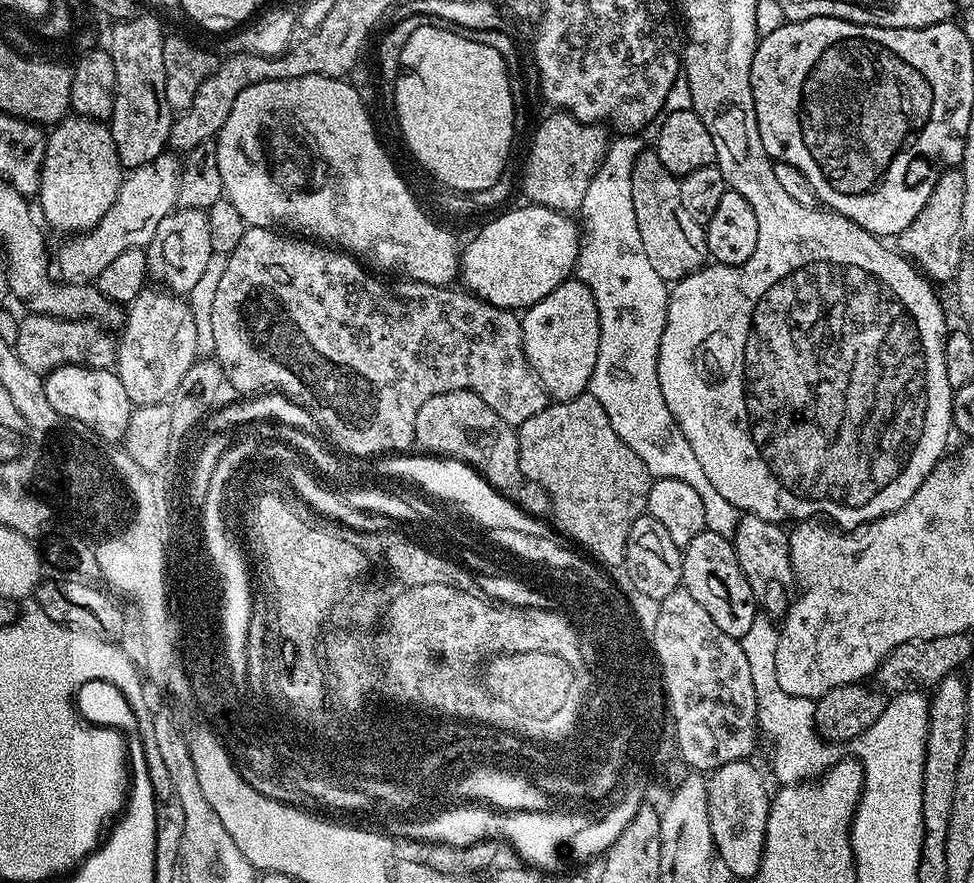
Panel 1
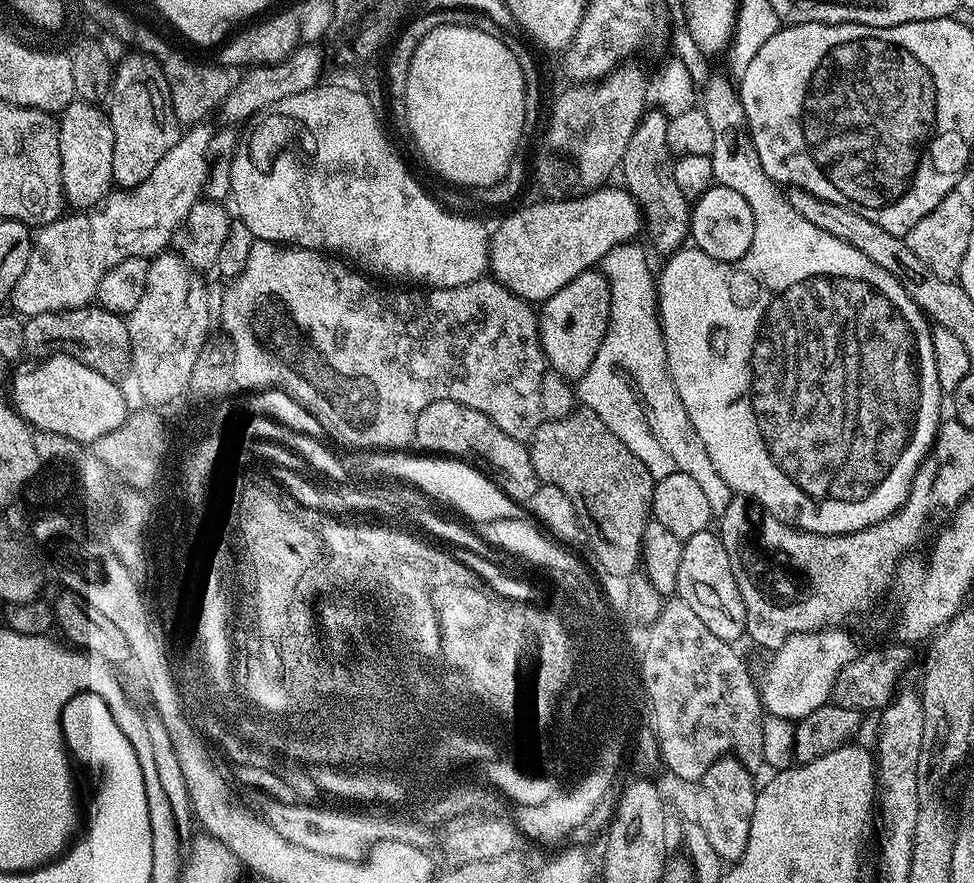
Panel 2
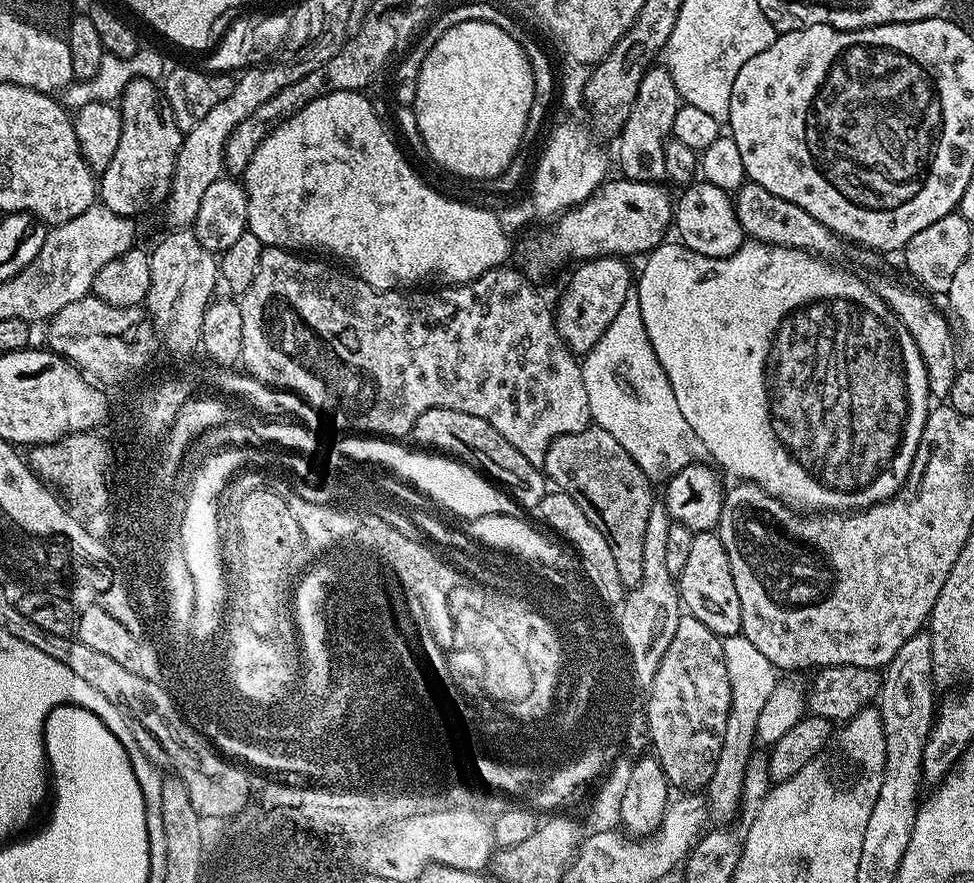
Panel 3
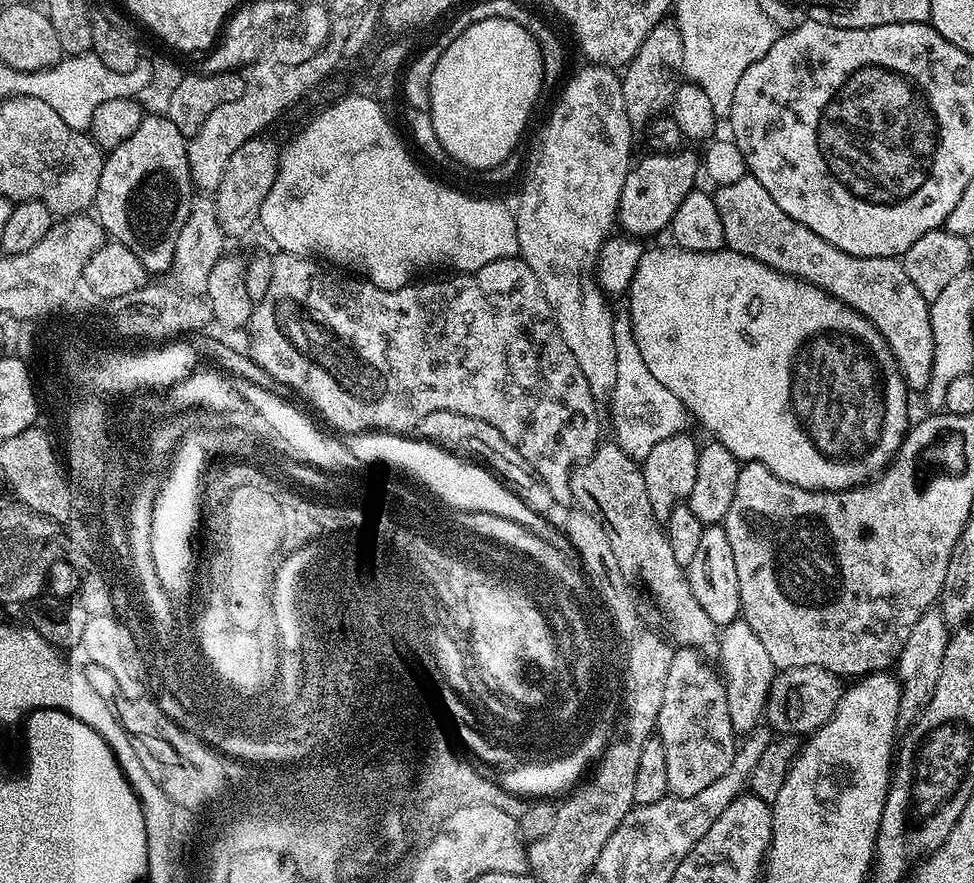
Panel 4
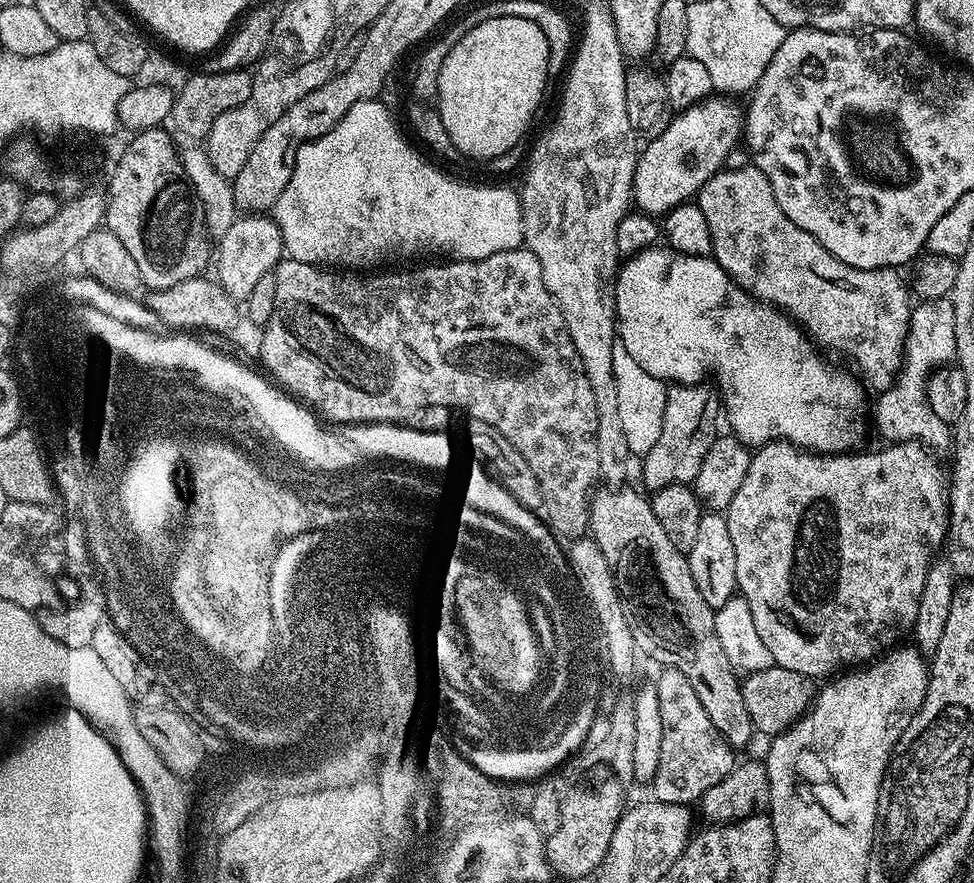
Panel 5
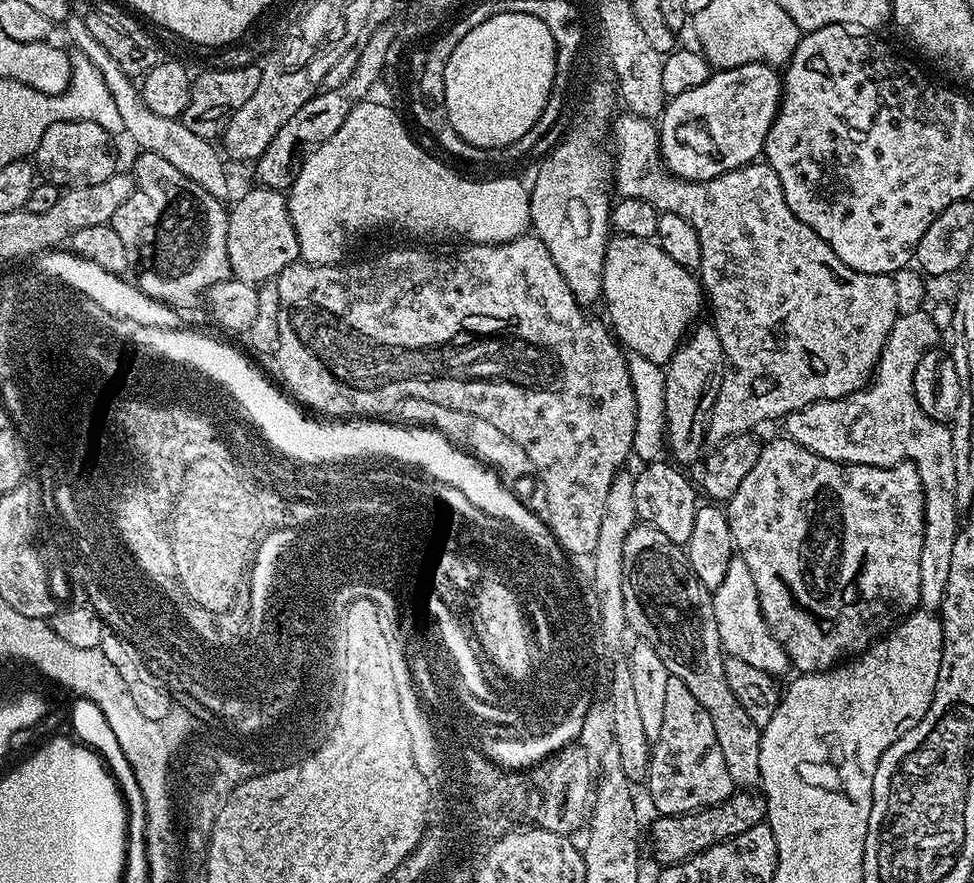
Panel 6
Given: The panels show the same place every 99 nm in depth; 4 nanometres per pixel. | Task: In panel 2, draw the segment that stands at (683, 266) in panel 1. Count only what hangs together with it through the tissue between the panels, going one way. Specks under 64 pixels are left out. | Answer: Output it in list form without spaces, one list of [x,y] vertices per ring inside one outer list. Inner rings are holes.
[[[659,110],[645,111],[644,117],[636,124],[634,134],[630,134],[626,154],[622,154],[618,169],[619,175],[624,175],[623,187],[646,213],[646,236],[648,232],[653,246],[663,254],[679,252],[690,236],[690,202],[682,196],[674,182],[674,156],[668,151],[666,142],[668,122],[669,118]]]

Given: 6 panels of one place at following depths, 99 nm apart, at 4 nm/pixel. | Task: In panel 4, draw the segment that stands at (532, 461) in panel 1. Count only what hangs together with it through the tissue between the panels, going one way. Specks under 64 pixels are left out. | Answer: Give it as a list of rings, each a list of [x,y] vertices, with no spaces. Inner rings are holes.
[[[601,443],[595,454],[583,464],[577,464],[572,472],[572,498],[583,511],[603,519],[618,545],[616,557],[620,559],[620,564],[632,566],[635,572],[640,572],[641,585],[652,591],[652,604],[660,619],[659,631],[677,649],[690,648],[704,658],[719,657],[718,625],[710,622],[706,610],[698,606],[698,598],[694,598],[694,590],[690,590],[685,565],[674,558],[665,529],[654,510],[650,510],[641,465],[626,455],[619,444]]]

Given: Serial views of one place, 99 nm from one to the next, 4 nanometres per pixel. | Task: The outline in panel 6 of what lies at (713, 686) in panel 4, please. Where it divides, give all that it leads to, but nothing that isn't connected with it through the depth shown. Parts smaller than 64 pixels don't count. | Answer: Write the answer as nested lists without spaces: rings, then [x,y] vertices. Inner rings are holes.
[[[669,676],[666,682],[666,706],[662,709],[662,730],[658,738],[651,745],[646,786],[648,796],[652,799],[655,810],[662,816],[677,816],[687,812],[697,812],[700,808],[709,808],[731,796],[734,785],[730,774],[726,774],[726,758],[722,758],[722,750],[718,746],[718,734],[714,734],[714,722],[710,722],[710,714],[690,694],[686,682],[677,676]]]

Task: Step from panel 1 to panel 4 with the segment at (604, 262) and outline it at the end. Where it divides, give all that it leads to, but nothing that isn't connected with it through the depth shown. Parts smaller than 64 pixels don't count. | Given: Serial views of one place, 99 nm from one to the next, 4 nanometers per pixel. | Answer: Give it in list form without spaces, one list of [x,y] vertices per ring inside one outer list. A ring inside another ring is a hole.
[[[620,314],[612,321],[614,326],[614,350],[616,351],[616,365],[618,366],[618,378],[614,382],[614,390],[610,397],[612,404],[612,432],[615,443],[626,455],[633,460],[642,462],[654,446],[658,446],[660,440],[665,440],[671,436],[677,436],[679,432],[685,431],[684,419],[686,413],[684,403],[658,378],[650,374],[646,362],[636,345],[636,339],[632,333],[632,321],[627,315]]]

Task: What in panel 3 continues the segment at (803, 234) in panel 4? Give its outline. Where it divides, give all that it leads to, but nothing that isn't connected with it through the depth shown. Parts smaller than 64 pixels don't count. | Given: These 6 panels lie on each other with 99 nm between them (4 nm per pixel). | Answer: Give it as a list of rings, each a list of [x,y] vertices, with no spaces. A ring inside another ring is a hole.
[[[751,182],[741,184],[735,189],[734,203],[736,217],[745,237],[753,241],[777,248],[800,248],[803,252],[813,254],[828,254],[824,252],[832,252],[836,248],[838,237],[835,232],[830,231],[822,222],[818,222],[818,218],[806,214],[802,206],[794,206],[794,202],[786,202],[786,198],[778,198],[762,186]],[[884,280],[881,284],[875,285],[876,293],[883,298],[885,304],[893,309],[900,321],[910,330],[918,350],[922,354],[922,362],[926,366],[926,378],[928,379],[928,391],[931,399],[936,402],[947,401],[950,394],[950,386],[954,386],[954,378],[958,371],[956,364],[956,348],[958,352],[958,342],[952,338],[952,330],[948,326],[949,317],[939,312],[923,291],[904,292],[900,296],[900,288],[892,280]]]

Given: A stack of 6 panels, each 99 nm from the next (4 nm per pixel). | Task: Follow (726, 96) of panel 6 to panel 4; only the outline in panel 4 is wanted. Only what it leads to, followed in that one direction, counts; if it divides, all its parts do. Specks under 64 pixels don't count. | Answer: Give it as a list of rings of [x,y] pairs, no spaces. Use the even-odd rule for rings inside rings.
[[[687,150],[672,153],[652,152],[635,161],[628,169],[626,186],[622,186],[618,224],[627,235],[633,238],[645,238],[660,232],[671,225],[678,206],[682,206],[682,198],[697,187],[696,175],[701,175],[702,160]]]

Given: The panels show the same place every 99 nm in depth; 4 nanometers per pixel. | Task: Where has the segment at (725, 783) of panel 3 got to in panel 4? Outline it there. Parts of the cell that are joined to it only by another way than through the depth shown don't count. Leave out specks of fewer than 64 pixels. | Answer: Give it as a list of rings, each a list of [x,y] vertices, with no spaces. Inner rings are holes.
[[[742,618],[723,625],[718,632],[720,638],[720,654],[718,663],[726,690],[726,706],[730,710],[732,729],[738,734],[747,734],[755,730],[761,723],[764,707],[768,705],[768,691],[778,671],[775,662],[762,646],[762,638],[750,630],[750,626]]]

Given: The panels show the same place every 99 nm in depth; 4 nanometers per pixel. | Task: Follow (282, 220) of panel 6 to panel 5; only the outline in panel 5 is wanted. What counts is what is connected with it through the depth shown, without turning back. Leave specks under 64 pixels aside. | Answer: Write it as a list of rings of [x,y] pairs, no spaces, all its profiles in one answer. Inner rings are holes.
[[[244,214],[237,218],[226,234],[219,237],[215,245],[214,276],[231,300],[246,302],[250,294],[254,294],[254,286],[258,286],[262,274],[273,271],[284,255],[282,234],[275,219],[268,214]]]

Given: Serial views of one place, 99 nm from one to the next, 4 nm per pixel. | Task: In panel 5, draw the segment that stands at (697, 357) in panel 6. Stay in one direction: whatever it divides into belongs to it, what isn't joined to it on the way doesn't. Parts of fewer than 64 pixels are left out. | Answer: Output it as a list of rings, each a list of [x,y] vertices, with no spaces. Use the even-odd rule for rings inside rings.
[[[673,383],[668,388],[666,414],[662,414],[662,434],[658,434],[658,442],[654,442],[654,446],[650,446],[650,450],[642,458],[645,484],[643,487],[649,493],[675,484],[691,485],[698,478],[698,469],[718,435],[716,423],[719,420],[721,423],[722,420],[721,397],[717,389],[709,384]]]

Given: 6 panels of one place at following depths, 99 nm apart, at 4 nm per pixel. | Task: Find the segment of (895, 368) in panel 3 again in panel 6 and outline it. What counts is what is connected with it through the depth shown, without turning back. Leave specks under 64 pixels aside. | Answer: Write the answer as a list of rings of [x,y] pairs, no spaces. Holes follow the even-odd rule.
[[[619,234],[609,239],[608,249],[604,255],[602,304],[608,307],[607,319],[610,321],[611,331],[628,352],[637,352],[642,354],[642,358],[650,358],[650,362],[661,366],[667,365],[672,355],[676,353],[680,341],[697,323],[696,315],[700,312],[700,303],[703,305],[705,300],[699,279],[689,269],[678,266],[670,258],[670,254],[660,249],[655,239],[643,240]]]

